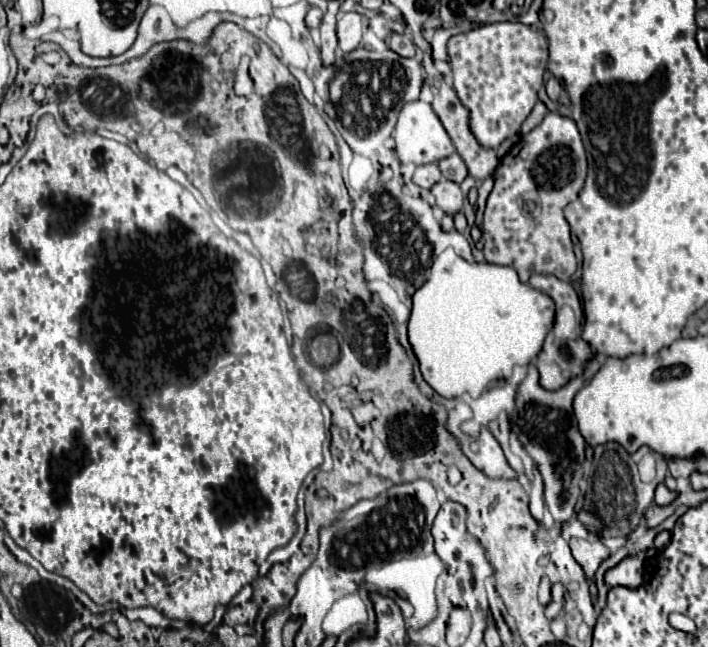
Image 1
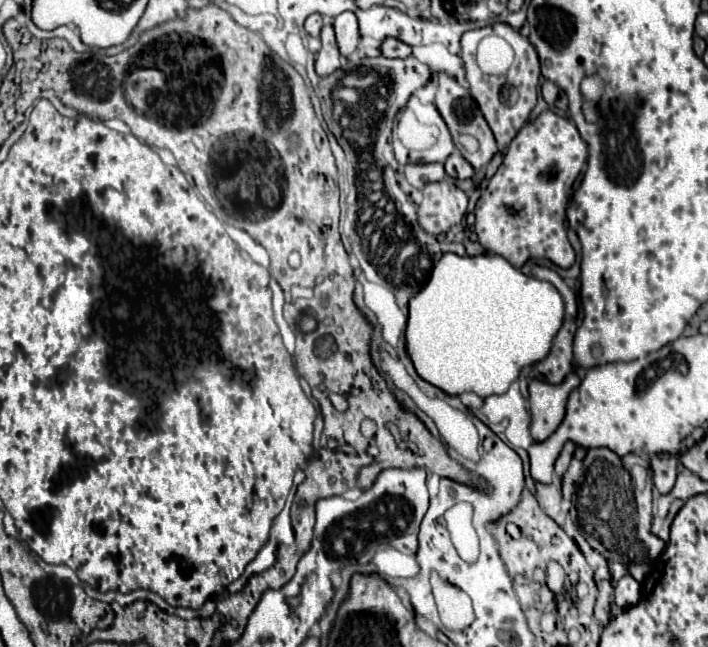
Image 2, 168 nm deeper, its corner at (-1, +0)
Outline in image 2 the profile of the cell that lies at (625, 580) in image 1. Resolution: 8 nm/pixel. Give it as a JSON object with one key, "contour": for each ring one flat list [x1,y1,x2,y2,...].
{"contour":[[626,573,622,579,616,581,614,585,614,601,618,607,628,607,628,605,636,605,640,601,640,583]]}

